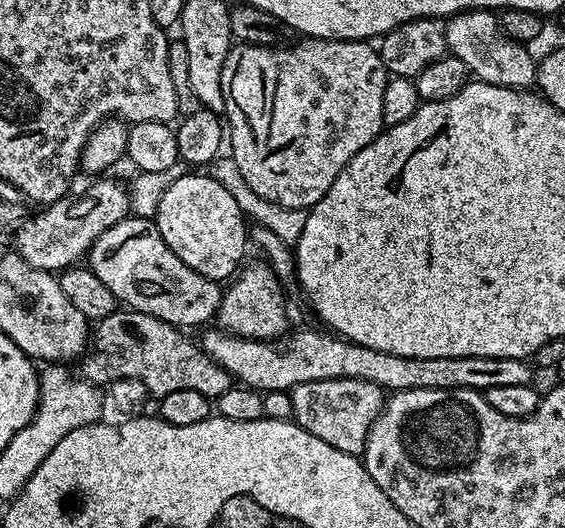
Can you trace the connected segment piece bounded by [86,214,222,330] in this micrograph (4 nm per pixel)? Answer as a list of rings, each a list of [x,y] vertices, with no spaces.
[[[129,214],[101,234],[86,257],[91,268],[129,309],[145,312],[181,330],[207,325],[220,308],[222,288],[217,281],[190,270],[166,242],[162,242],[155,219]]]

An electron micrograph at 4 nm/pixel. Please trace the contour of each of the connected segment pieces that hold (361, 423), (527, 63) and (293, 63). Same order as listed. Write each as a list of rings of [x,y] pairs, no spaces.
[[[330,378],[318,382],[302,382],[291,389],[292,420],[301,433],[322,438],[334,450],[360,458],[364,455],[364,443],[370,434],[370,426],[384,408],[385,389],[374,382],[358,378]]]
[[[474,8],[447,17],[444,37],[448,43],[448,52],[462,58],[475,79],[494,86],[521,90],[531,89],[535,85],[537,63],[530,58],[525,45],[514,42],[501,30],[499,19],[491,11]]]
[[[300,38],[297,41],[293,48],[284,48],[285,46],[260,48],[256,44],[233,43],[230,54],[226,54],[226,62],[222,66],[223,115],[226,117],[226,132],[230,137],[230,142],[232,138],[230,158],[238,166],[238,170],[242,170],[242,178],[246,178],[250,190],[254,190],[254,194],[262,194],[262,198],[283,208],[307,210],[313,208],[323,198],[326,190],[330,190],[330,186],[334,186],[334,178],[342,174],[350,158],[354,158],[358,150],[370,146],[370,142],[374,142],[374,138],[384,131],[386,125],[382,116],[383,94],[386,93],[390,74],[384,69],[379,51],[369,41],[314,40],[311,38]]]

